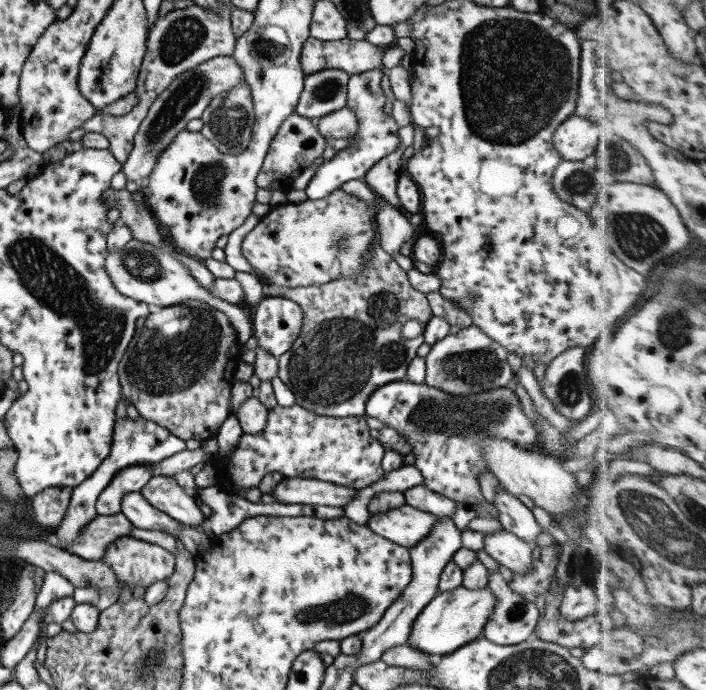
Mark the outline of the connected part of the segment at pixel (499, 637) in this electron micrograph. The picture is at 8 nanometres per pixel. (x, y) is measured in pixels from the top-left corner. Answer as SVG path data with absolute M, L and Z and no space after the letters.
M498 571L489 572L488 588L498 602L483 628L482 636L504 646L532 638L540 618L535 602L526 602L520 594L512 592Z

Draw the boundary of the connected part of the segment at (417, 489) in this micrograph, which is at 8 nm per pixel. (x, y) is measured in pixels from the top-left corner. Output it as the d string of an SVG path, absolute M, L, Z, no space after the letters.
M425 485L414 486L403 494L406 505L413 506L436 517L452 517L456 511L456 501L432 492Z

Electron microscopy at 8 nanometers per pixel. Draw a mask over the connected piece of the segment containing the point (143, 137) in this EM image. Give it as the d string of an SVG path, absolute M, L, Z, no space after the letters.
M232 56L212 58L176 76L170 86L156 97L136 133L133 149L130 151L126 163L122 164L122 170L127 180L140 183L147 178L153 171L155 160L159 157L160 152L172 142L176 134L186 129L192 120L201 118L209 106L209 102L215 96L234 88L241 82L245 82L243 68Z

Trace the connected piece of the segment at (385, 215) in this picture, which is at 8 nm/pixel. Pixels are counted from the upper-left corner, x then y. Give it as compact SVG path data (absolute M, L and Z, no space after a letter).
M385 201L379 204L376 223L380 246L392 257L400 253L402 245L415 236L416 226L410 223L409 215Z

